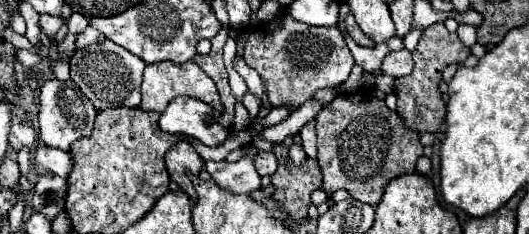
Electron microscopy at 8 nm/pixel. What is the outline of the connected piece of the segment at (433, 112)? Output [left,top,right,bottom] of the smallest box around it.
[394,22,470,132]

